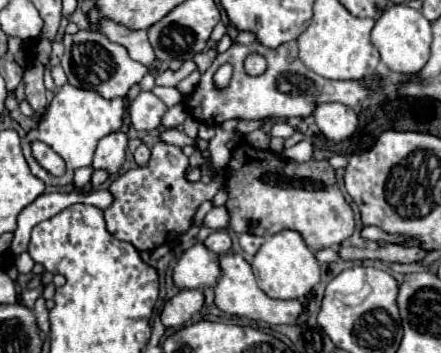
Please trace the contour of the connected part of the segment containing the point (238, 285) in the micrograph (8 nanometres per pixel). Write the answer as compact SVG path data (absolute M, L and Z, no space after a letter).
M230 254L230 256L222 256L220 258L220 268L222 268L222 276L216 284L216 306L226 312L226 314L234 314L234 316L242 316L242 318L252 318L252 320L262 320L268 324L294 324L296 318L302 314L304 306L300 300L274 300L268 298L256 284L256 278L252 274L250 264L242 258L242 254Z

